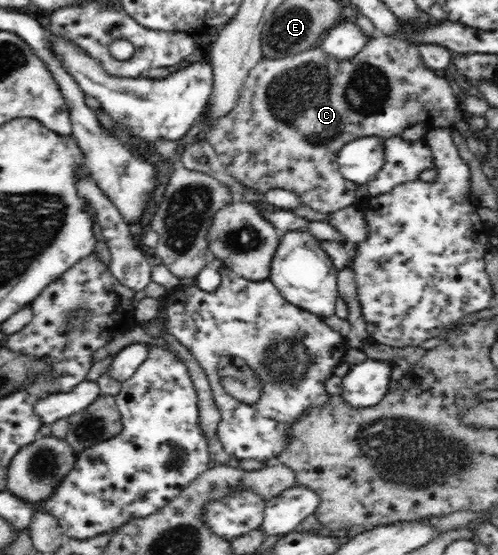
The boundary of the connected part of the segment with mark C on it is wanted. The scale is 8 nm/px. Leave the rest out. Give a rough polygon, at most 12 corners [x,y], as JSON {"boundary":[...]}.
{"boundary":[[401,36],[262,58],[209,130],[227,173],[331,214],[342,145],[452,127]]}

